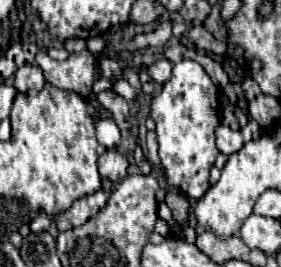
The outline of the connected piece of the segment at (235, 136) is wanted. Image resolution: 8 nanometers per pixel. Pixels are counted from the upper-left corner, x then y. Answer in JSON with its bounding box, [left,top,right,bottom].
[216,122,252,155]

